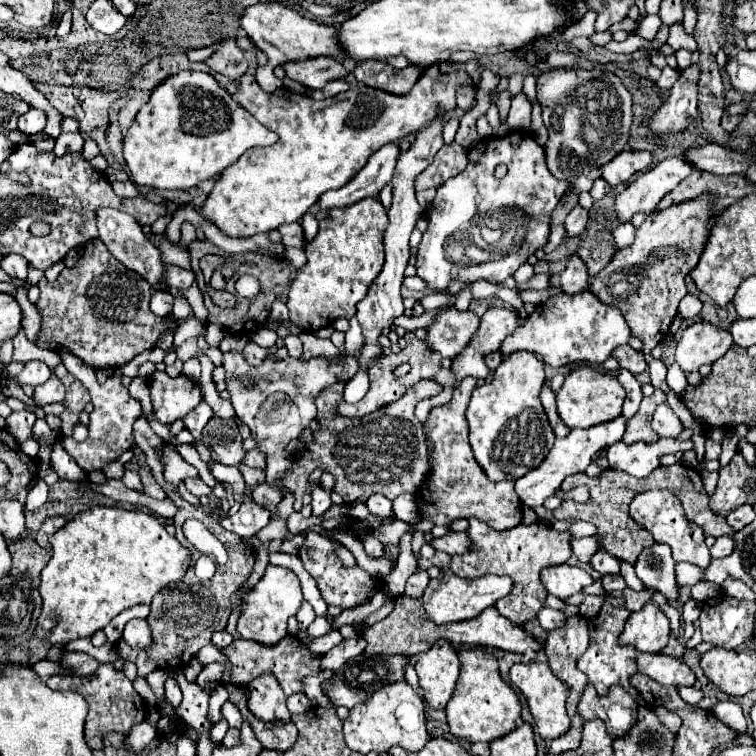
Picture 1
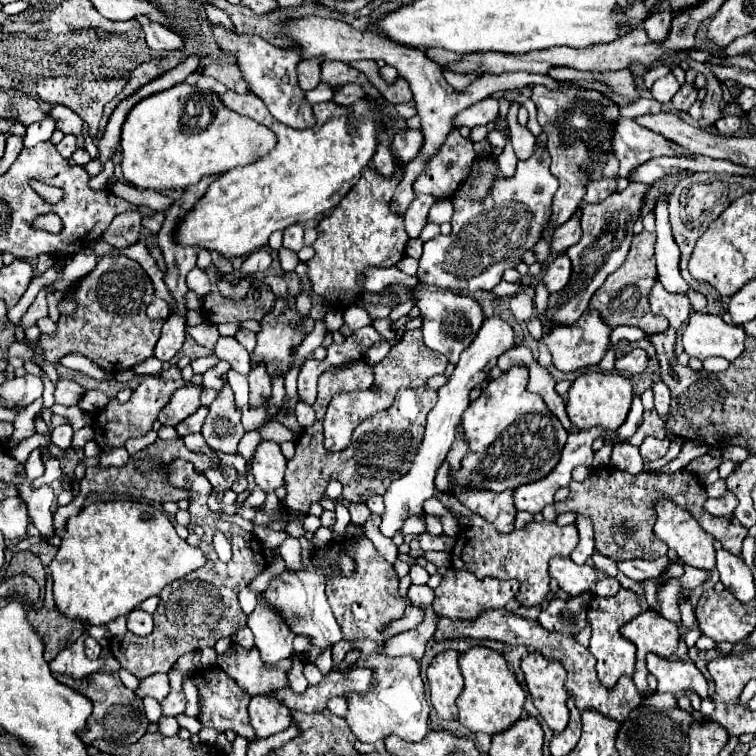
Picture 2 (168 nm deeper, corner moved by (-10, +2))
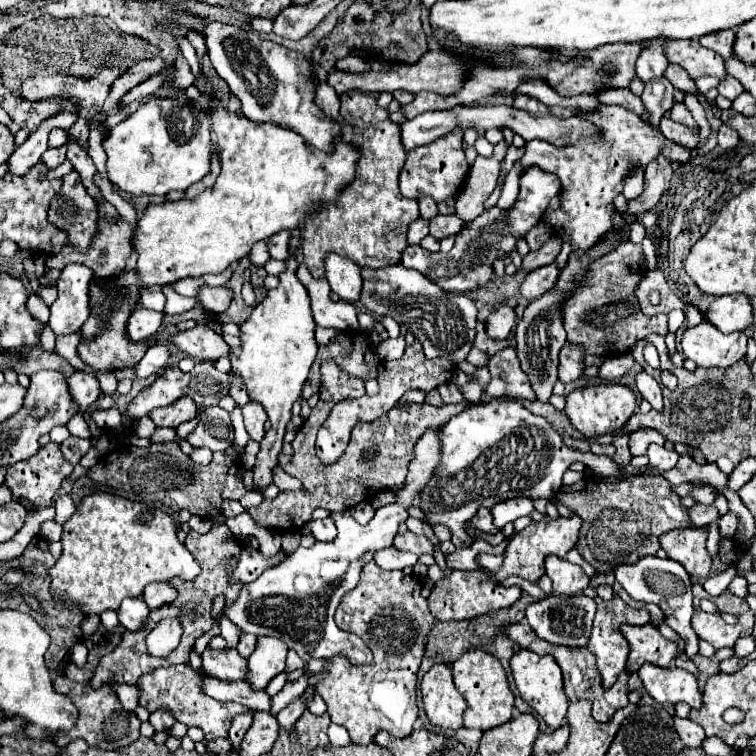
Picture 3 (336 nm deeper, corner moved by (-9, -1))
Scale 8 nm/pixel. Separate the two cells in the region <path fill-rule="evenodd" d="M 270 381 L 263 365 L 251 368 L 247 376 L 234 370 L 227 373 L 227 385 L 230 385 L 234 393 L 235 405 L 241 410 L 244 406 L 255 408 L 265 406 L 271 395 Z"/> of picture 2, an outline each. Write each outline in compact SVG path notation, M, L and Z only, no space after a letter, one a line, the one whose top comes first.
M265 366L251 368L247 381L249 382L249 406L255 408L265 406L272 389L271 379L265 371Z
M231 370L227 373L227 385L230 385L234 393L234 401L238 409L242 410L242 407L249 406L249 382L247 376Z

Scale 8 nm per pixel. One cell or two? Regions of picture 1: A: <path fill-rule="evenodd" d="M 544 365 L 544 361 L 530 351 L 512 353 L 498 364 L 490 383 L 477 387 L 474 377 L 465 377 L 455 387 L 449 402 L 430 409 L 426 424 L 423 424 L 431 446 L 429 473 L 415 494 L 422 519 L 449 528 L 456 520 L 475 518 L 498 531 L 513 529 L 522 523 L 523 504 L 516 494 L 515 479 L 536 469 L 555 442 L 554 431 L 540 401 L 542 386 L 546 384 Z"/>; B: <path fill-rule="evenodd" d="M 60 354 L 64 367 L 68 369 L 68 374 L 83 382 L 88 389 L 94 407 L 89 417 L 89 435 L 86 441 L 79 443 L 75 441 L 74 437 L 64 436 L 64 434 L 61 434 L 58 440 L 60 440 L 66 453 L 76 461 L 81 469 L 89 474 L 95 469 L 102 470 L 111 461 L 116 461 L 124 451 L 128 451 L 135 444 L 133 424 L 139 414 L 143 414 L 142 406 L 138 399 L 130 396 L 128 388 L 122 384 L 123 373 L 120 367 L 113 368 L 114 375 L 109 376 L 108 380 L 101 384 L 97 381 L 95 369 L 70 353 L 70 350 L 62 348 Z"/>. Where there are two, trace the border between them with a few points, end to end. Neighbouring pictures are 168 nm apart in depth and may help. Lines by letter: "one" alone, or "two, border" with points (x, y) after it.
A: two, border (476, 386), (471, 392), (465, 410), (468, 441), (473, 456), (492, 480), (514, 480)
B: one

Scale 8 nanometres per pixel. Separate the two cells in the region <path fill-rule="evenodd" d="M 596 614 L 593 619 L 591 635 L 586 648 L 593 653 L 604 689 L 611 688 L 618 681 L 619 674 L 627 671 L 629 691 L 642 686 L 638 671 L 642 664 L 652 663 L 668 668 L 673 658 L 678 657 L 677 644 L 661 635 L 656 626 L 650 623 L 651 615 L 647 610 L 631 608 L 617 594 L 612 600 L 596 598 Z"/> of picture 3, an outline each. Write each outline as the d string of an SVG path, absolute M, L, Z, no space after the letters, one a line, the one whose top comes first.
M617 594L612 600L596 598L596 614L593 619L591 635L586 648L593 653L604 689L611 688L618 681L619 674L626 671L627 659L629 658L630 646L620 630L621 625L642 625L651 621L651 615L647 610L631 608Z
M653 624L621 625L623 637L630 646L626 671L629 675L629 691L638 690L642 686L638 671L642 664L652 663L663 668L668 668L673 658L678 657L677 644L661 635Z

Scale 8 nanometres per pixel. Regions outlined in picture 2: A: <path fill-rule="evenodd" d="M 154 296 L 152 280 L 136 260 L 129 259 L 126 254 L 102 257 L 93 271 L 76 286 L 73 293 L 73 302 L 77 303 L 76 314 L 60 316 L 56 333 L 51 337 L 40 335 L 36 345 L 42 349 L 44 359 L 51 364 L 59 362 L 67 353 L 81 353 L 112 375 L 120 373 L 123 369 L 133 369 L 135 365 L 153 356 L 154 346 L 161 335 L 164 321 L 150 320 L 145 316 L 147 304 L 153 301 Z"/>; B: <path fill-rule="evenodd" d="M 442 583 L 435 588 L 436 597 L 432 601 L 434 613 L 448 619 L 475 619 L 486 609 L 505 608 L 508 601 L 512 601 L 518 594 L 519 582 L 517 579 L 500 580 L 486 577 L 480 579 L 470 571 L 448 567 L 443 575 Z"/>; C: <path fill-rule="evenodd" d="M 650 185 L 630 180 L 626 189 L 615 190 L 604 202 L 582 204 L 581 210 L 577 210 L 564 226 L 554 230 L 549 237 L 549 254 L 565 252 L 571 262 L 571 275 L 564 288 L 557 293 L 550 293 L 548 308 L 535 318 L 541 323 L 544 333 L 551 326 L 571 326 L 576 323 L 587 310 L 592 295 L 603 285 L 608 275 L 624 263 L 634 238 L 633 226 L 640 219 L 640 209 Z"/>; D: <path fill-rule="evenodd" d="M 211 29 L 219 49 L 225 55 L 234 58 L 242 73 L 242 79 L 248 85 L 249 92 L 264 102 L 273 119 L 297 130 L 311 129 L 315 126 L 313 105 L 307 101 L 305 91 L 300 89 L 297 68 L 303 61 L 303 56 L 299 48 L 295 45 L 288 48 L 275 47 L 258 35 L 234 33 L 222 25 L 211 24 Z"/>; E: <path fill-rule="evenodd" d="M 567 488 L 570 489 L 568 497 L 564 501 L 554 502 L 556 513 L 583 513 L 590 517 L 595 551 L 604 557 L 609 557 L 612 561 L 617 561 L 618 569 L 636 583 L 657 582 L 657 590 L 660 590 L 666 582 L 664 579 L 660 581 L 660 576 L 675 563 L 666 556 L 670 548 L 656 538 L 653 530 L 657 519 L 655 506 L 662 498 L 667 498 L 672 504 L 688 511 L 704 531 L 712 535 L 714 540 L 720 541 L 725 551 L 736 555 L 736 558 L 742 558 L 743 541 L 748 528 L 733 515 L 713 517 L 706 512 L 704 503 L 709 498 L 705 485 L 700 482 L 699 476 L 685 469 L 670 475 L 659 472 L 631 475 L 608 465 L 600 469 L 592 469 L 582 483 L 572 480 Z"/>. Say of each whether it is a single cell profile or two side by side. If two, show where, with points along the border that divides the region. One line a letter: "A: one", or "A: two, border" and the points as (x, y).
A: one
B: one
C: two, border (581, 210), (579, 238), (564, 251)
D: one
E: two, border (665, 555), (652, 559), (633, 558), (617, 562)

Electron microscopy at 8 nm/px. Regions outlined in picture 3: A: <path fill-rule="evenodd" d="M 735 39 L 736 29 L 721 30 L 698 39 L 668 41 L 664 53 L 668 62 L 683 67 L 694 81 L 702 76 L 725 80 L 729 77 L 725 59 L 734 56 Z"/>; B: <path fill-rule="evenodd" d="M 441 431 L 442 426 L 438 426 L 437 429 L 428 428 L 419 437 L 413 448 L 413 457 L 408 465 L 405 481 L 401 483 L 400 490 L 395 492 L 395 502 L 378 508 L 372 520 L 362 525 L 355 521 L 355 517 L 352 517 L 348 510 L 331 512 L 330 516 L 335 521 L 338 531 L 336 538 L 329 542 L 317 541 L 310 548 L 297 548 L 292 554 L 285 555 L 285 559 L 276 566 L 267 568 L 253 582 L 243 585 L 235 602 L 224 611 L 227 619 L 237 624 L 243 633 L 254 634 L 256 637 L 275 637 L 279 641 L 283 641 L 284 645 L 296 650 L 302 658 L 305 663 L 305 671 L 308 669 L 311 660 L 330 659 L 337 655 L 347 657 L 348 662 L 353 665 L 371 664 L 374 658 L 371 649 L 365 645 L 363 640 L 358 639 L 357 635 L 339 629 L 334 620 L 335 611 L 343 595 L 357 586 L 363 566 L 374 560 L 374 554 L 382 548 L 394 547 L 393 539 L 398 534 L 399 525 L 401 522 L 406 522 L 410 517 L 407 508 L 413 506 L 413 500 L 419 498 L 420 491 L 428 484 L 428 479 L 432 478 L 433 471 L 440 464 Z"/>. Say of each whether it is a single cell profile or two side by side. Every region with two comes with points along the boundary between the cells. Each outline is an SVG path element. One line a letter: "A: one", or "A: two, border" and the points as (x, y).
A: two, border (698, 38), (705, 47), (714, 50), (724, 59)
B: one

